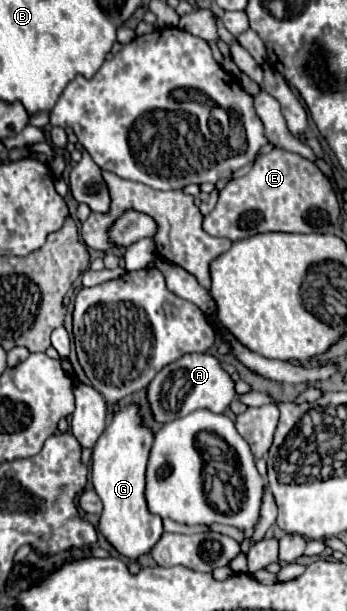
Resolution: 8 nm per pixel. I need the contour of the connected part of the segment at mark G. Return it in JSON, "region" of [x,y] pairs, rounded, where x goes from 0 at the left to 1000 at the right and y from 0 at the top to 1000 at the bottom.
{"region":[[[369,661],[329,678],[300,707],[300,717],[282,720],[265,746],[265,792],[300,825],[282,864],[346,907],[380,917],[432,903],[467,877],[467,848],[427,835],[415,815],[421,759],[438,723],[444,707],[438,700],[415,697],[403,664]]]}

